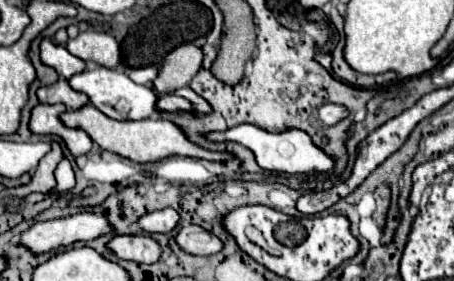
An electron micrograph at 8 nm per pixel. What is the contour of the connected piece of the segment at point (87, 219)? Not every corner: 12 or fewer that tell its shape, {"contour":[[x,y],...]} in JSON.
{"contour":[[101,214],[35,222],[19,244],[39,256],[107,234]]}

